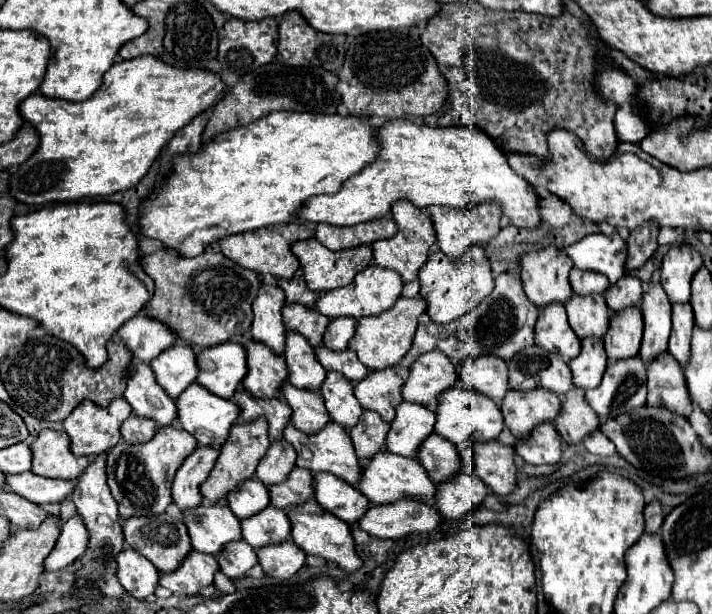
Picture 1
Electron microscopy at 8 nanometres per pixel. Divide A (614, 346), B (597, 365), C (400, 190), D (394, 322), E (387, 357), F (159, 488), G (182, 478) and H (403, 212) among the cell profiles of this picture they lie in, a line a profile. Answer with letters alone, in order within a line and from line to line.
A
B
C
D E
F
G
H

